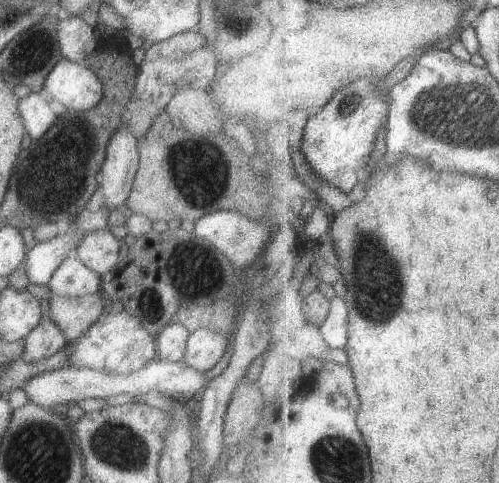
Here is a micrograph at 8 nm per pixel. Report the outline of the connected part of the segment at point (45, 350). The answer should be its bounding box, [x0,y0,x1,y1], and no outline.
[21,312,66,362]

